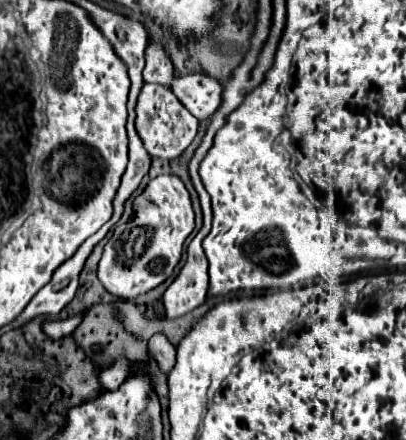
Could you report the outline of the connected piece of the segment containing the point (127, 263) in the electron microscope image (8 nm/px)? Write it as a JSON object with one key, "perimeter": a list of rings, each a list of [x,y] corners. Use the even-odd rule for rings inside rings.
{"perimeter":[[[159,175],[151,179],[145,191],[133,201],[133,217],[127,223],[117,225],[113,237],[105,245],[99,261],[99,279],[103,287],[123,301],[135,299],[159,287],[173,275],[173,269],[181,261],[183,243],[193,229],[195,213],[183,181],[175,175]]]}

